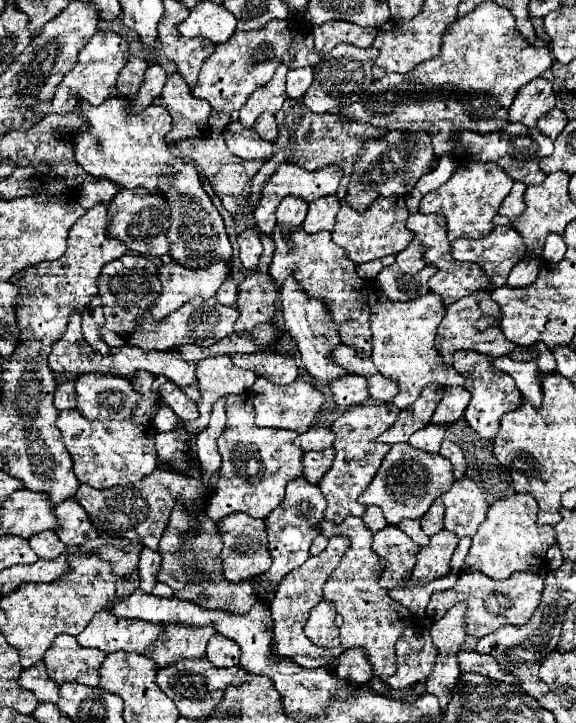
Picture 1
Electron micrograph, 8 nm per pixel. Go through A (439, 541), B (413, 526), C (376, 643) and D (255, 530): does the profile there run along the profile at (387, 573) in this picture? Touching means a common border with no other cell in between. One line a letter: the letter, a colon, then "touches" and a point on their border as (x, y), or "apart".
A: touches (413, 565)
B: touches (408, 536)
C: touches (380, 566)
D: apart

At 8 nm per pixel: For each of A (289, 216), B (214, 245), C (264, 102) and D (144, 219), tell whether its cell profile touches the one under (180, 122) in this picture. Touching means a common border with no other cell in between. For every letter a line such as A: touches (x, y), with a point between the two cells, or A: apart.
A: apart
B: touches (170, 126)
C: apart
D: apart

